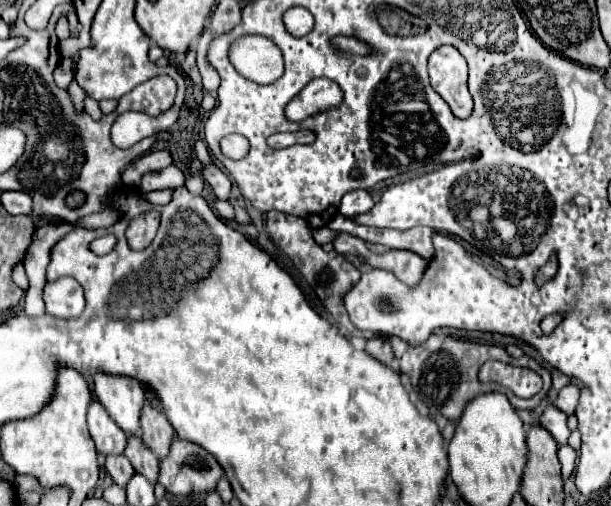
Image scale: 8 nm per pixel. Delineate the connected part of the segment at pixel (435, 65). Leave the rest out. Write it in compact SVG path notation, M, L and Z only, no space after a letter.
M443 45L429 57L431 87L447 101L453 115L465 119L473 111L473 99L467 89L467 61L451 47Z

